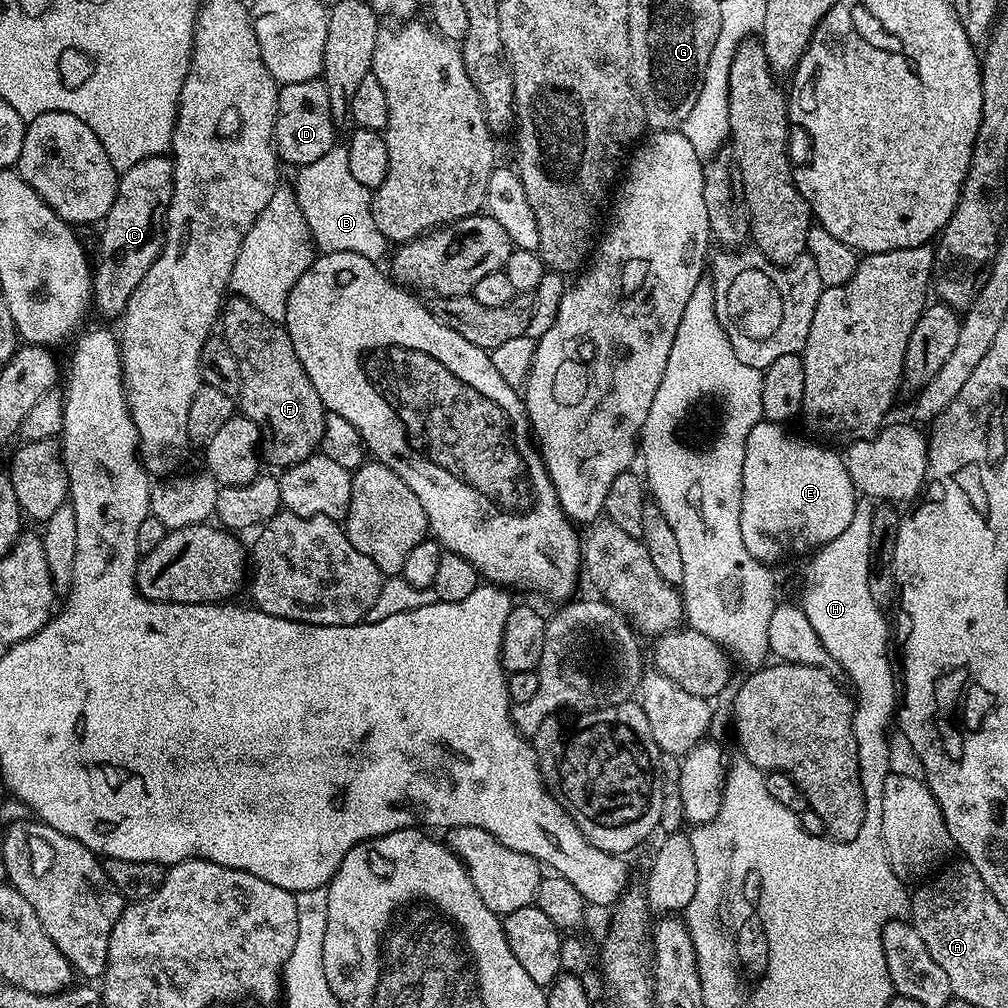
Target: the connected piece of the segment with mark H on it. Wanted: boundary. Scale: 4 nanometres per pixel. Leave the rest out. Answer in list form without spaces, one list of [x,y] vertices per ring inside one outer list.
[[[857,497],[854,506],[854,515],[850,518],[849,526],[838,534],[837,538],[817,549],[804,572],[804,588],[800,605],[805,612],[812,628],[820,638],[822,646],[828,654],[834,656],[841,671],[864,672],[864,706],[858,716],[862,718],[860,732],[863,738],[860,742],[859,752],[859,780],[862,782],[863,798],[868,792],[883,792],[884,780],[891,772],[890,752],[888,738],[890,727],[893,725],[898,710],[898,680],[894,678],[894,670],[888,654],[888,622],[883,614],[883,607],[874,601],[869,586],[869,554],[870,554],[870,525],[873,517],[875,503],[871,497]]]

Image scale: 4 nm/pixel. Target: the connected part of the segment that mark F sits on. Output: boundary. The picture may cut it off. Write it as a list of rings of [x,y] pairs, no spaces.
[[[238,295],[225,299],[222,328],[223,324],[223,338],[234,350],[234,358],[238,358],[238,408],[258,426],[263,463],[283,470],[317,455],[326,409],[322,398],[318,398],[318,390],[314,390],[314,382],[310,382],[310,374],[306,374],[298,354],[294,354],[294,342],[290,342],[287,328],[266,318],[258,306]]]

